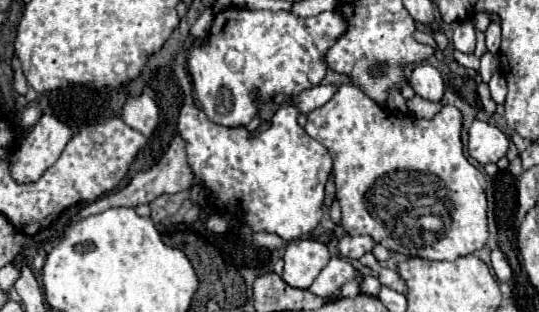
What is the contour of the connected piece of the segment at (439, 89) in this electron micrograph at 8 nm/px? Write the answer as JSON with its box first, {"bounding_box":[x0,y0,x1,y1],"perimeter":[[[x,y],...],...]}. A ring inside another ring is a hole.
{"bounding_box":[409,63,445,103],"perimeter":[[[429,63],[415,65],[413,73],[409,75],[409,85],[415,89],[417,95],[421,95],[423,99],[435,101],[435,103],[441,101],[443,91],[445,91],[441,73],[437,71],[437,67],[433,67]]]}

